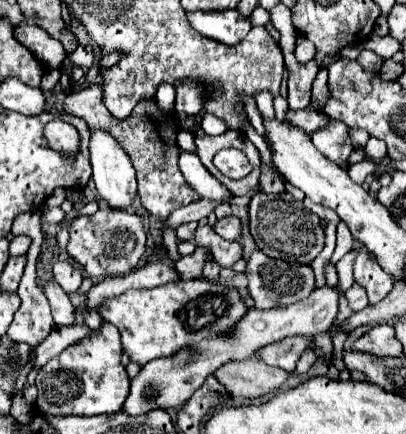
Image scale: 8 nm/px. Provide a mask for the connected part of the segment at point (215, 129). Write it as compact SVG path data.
M201 110L201 128L205 130L205 134L211 134L211 136L219 136L221 132L227 130L223 120L219 120L217 116L211 116L205 110Z

